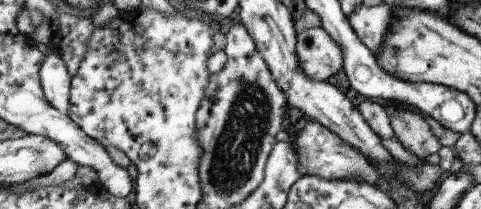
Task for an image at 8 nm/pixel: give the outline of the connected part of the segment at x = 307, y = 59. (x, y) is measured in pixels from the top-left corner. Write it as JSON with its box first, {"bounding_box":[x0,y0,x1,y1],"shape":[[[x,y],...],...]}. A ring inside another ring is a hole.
{"bounding_box":[295,26,343,81],"shape":[[[320,26],[296,34],[295,51],[300,70],[317,81],[326,81],[343,68],[339,44]]]}

